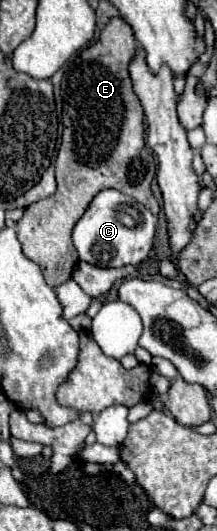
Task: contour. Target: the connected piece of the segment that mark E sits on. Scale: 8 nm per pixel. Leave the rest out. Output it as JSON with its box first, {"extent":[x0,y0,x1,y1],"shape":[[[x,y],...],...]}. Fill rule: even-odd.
{"extent":[17,17,159,287],"shape":[[[113,17],[99,35],[99,41],[83,51],[79,51],[69,63],[63,73],[61,95],[63,95],[63,143],[57,157],[57,193],[29,205],[21,221],[17,221],[17,239],[23,245],[23,253],[27,259],[37,263],[43,269],[45,281],[49,287],[59,287],[61,283],[71,279],[71,273],[79,261],[77,249],[71,241],[71,231],[75,223],[83,217],[85,209],[93,201],[93,197],[103,189],[117,189],[141,205],[145,205],[153,215],[159,213],[159,203],[151,193],[151,181],[155,179],[155,157],[149,153],[145,145],[145,115],[143,107],[133,93],[131,77],[129,77],[129,63],[133,61],[137,51],[137,41],[133,31],[121,17]]]}

